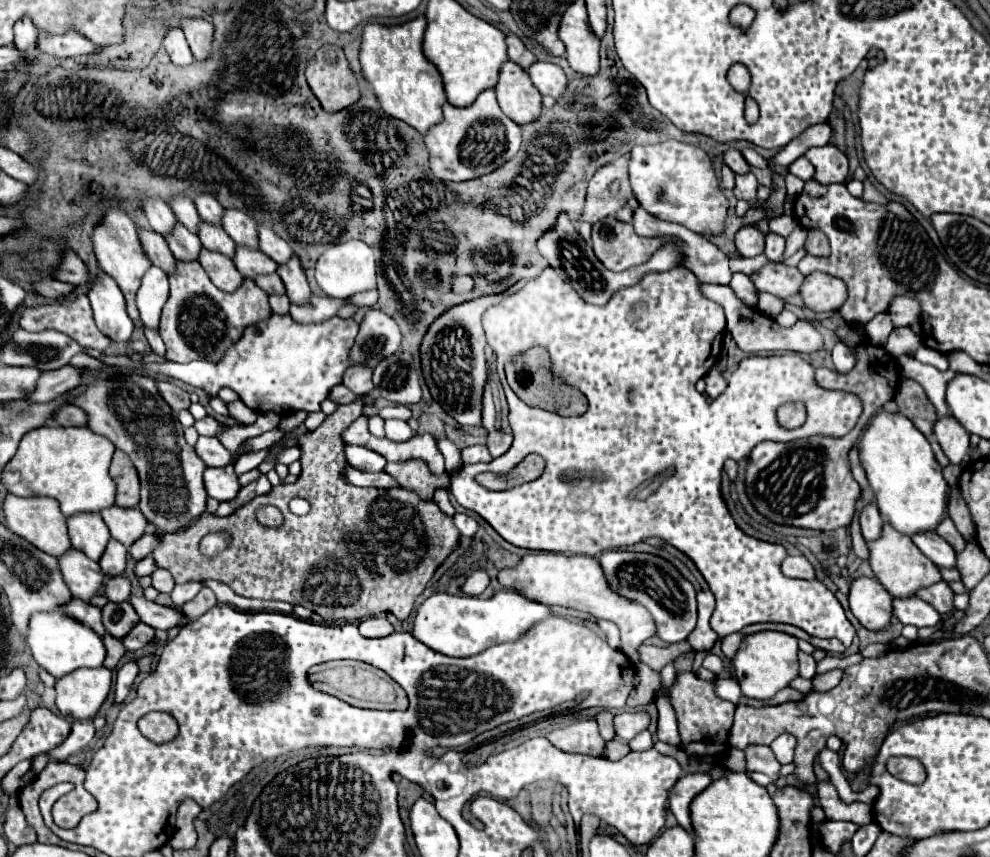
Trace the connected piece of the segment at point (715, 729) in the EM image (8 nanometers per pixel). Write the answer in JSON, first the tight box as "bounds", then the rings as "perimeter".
{"bounds":[666,672,736,756],"perimeter":[[[678,672],[672,686],[666,690],[670,704],[674,706],[678,718],[680,746],[688,756],[722,756],[728,748],[728,734],[732,728],[732,718],[736,706],[714,694],[714,682],[700,680],[694,672]]]}

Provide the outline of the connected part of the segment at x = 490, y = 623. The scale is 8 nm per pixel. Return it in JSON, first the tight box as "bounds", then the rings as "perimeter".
{"bounds":[412,590,556,656],"perimeter":[[[510,590],[494,592],[490,598],[434,594],[418,606],[412,636],[428,648],[446,656],[474,656],[494,644],[520,638],[520,634],[528,632],[536,622],[552,614],[556,614],[554,608],[532,602],[522,594]]]}

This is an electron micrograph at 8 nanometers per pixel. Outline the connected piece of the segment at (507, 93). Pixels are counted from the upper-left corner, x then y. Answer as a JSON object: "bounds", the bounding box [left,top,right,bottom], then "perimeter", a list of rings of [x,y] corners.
{"bounds":[494,60,542,126],"perimeter":[[[510,60],[500,68],[494,92],[502,112],[520,126],[536,120],[542,110],[542,96],[536,86],[532,86],[528,72]]]}

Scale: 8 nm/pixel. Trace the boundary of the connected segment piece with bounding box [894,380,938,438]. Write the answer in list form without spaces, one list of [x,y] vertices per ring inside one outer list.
[[[906,380],[902,384],[898,384],[896,394],[894,394],[894,402],[900,408],[900,414],[904,414],[908,420],[912,420],[912,424],[926,436],[930,438],[934,432],[934,422],[936,422],[936,410],[930,404],[926,392],[922,390],[922,386],[916,380]]]

